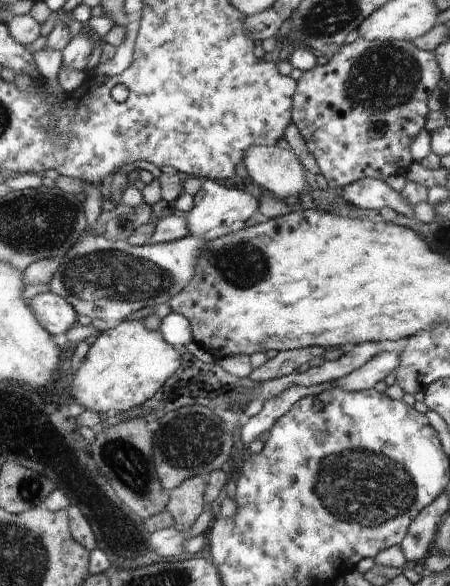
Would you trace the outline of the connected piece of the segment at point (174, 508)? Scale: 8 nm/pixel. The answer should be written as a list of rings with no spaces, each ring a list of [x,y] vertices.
[[[206,476],[185,479],[178,487],[169,492],[167,510],[172,514],[174,528],[187,532],[195,519],[205,509],[204,492]]]

